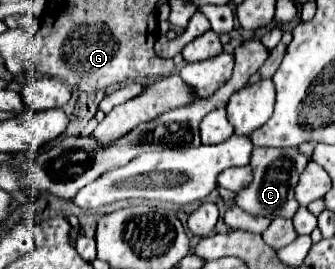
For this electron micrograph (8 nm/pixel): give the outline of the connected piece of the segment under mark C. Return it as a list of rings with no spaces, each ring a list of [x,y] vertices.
[[[254,148],[250,166],[254,168],[254,182],[238,192],[234,202],[228,202],[228,208],[240,206],[246,212],[256,212],[258,216],[268,218],[292,218],[298,210],[298,202],[294,198],[294,186],[298,184],[298,176],[306,168],[308,158],[298,148]]]

